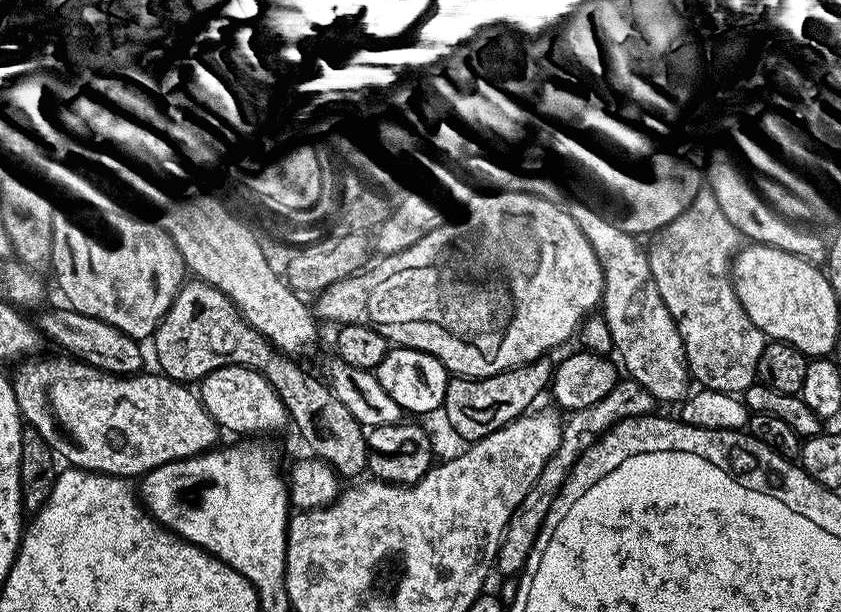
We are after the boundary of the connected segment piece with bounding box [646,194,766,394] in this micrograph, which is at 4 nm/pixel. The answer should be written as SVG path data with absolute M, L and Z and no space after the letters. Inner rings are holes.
M707 194L695 196L693 200L686 202L686 206L682 206L682 210L678 210L678 214L674 214L674 218L670 218L667 224L655 229L651 236L652 245L649 243L646 248L650 266L666 298L666 306L670 306L670 314L674 314L678 334L682 334L682 342L686 342L697 385L703 390L747 393L748 389L756 384L758 354L766 341L756 333L754 326L734 305L725 289L722 261L730 248L730 229L726 218L715 205L714 198Z

